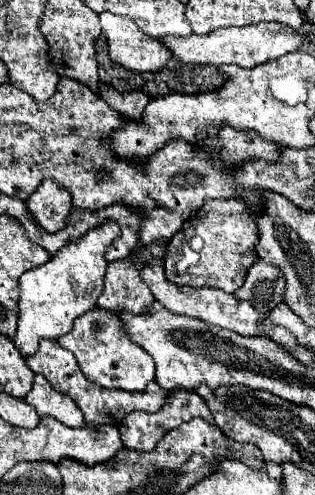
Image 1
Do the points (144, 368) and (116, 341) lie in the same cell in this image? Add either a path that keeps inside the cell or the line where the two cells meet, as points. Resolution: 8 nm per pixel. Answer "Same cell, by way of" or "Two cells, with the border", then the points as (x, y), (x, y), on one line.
Same cell, by way of (147, 367)

